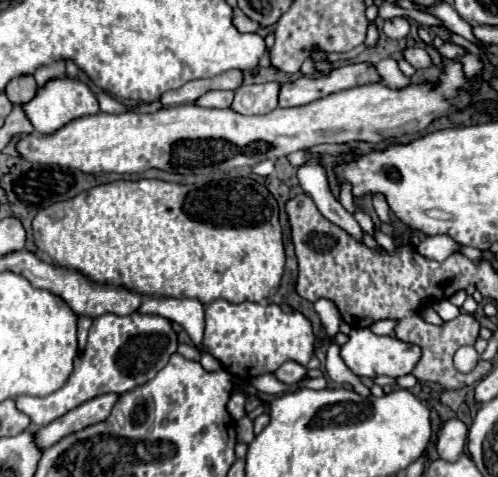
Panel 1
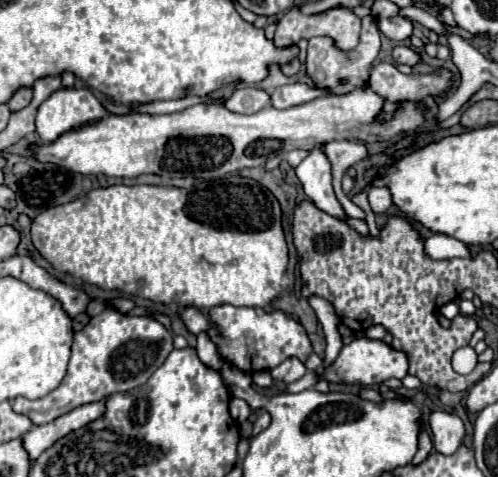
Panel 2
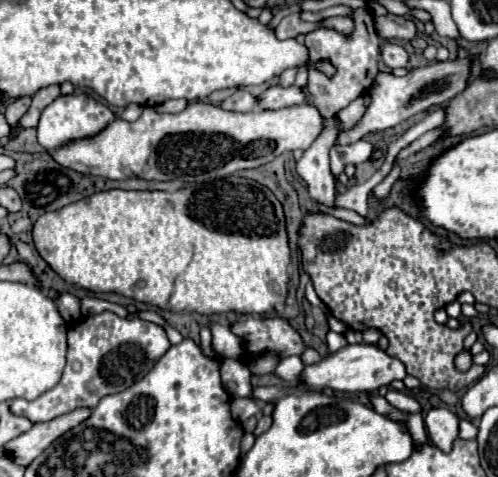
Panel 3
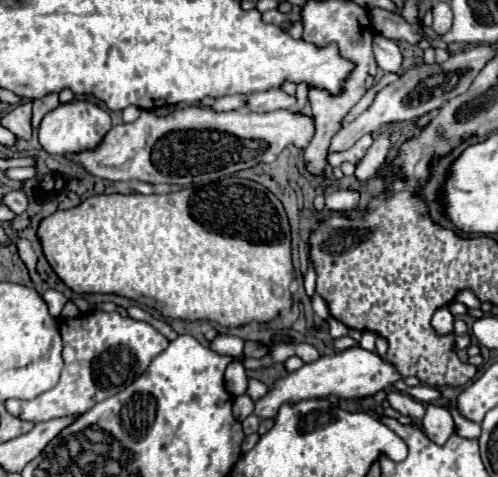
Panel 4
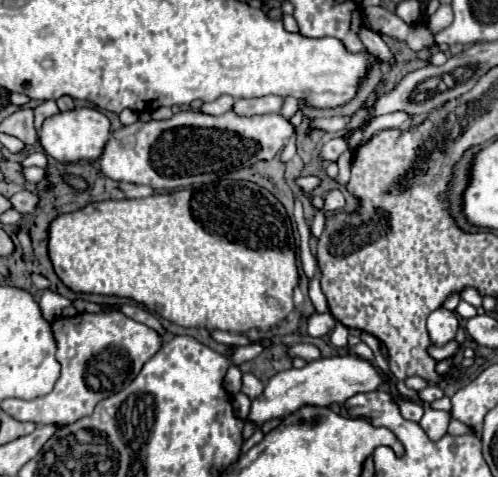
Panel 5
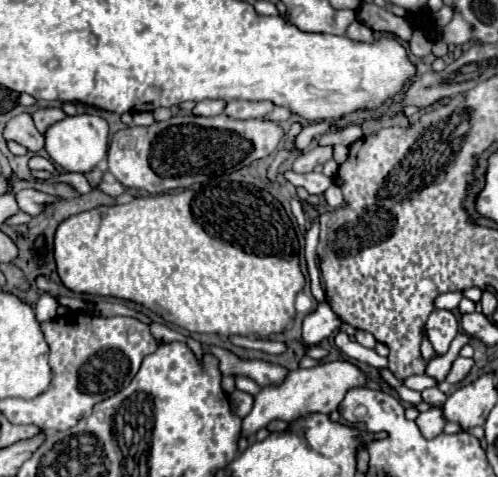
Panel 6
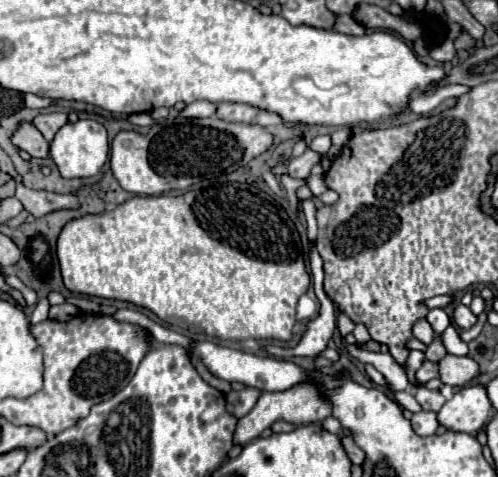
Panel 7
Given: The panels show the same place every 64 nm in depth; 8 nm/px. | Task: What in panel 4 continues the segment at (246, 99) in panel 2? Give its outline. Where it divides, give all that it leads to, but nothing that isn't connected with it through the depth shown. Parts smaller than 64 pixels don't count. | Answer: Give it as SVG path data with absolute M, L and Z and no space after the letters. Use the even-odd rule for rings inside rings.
M222 96L212 104L212 110L216 110L216 112L244 110L244 96Z

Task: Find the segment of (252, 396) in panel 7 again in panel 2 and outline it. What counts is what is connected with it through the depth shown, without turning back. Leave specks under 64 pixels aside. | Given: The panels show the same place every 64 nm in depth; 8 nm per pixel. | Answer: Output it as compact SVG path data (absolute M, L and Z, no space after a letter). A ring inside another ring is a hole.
M232 398L232 400L230 400L230 414L232 414L232 418L234 418L236 422L248 420L248 416L250 416L252 412L254 412L254 410L248 406L246 400L240 400L240 398Z

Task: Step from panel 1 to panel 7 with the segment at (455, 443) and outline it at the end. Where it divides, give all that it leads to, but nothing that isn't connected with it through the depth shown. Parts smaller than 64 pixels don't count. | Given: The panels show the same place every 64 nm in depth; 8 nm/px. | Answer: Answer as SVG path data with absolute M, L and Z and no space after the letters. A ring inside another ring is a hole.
M416 412L416 414L412 414L410 424L418 436L432 436L440 426L434 412Z

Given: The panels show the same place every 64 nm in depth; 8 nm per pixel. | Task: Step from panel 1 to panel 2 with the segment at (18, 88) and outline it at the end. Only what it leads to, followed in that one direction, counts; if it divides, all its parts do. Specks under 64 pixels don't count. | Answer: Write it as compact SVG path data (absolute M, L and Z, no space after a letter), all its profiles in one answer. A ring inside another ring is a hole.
M22 88L22 90L16 92L16 96L8 102L8 108L10 108L10 112L18 112L18 110L26 108L26 106L30 104L30 100L32 100L32 90L30 90L30 88Z

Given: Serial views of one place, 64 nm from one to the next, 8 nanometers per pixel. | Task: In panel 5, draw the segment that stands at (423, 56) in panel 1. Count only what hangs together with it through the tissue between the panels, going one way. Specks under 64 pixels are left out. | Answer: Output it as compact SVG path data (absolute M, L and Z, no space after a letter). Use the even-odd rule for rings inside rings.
M360 28L358 38L370 52L380 52L380 56L392 56L392 50L388 48L388 44L380 38L380 34L372 32L370 28Z

